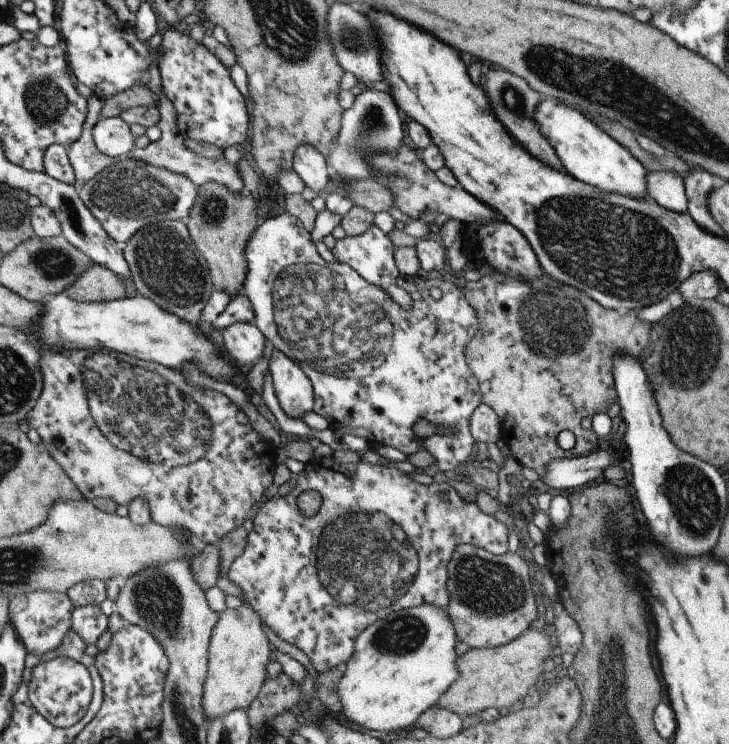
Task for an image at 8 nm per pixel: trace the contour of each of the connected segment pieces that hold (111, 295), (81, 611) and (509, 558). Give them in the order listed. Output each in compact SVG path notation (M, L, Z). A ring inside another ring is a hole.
M92 264L65 290L65 294L79 303L101 303L126 297L126 286L110 269Z
M96 605L76 607L73 610L71 621L73 629L87 645L96 644L108 628L108 617Z
M458 545L446 564L449 576L446 612L455 622L458 640L471 649L483 649L512 642L525 633L537 619L530 568L521 552L495 555L476 545Z

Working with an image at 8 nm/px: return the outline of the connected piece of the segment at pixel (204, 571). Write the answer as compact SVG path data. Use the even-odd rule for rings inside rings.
M208 544L204 546L201 553L191 560L190 570L194 580L204 592L212 587L216 587L216 582L218 582L218 578L220 577L220 555L218 545Z

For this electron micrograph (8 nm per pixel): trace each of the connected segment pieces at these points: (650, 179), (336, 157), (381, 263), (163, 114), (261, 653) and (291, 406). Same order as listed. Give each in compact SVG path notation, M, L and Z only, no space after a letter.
M652 171L647 174L647 191L660 206L679 213L687 212L687 194L684 179L670 171Z
M371 88L356 97L353 107L343 112L341 131L332 145L331 152L326 156L328 168L330 168L330 180L339 180L339 188L324 198L326 211L342 218L348 214L353 204L345 194L343 182L368 177L375 179L375 171L369 166L367 160L376 153L381 154L382 151L397 152L404 142L404 128L402 128L404 121L400 108L389 92Z
M372 225L364 234L355 237L344 237L336 241L334 249L331 250L335 260L351 266L366 282L383 288L404 310L410 310L412 297L399 286L398 267L395 263L395 247L387 234L384 234L376 225Z
M157 32L149 39L148 43L148 52L150 52L152 60L150 60L150 66L148 67L149 81L147 87L159 96L158 112L160 113L160 120L157 122L157 125L162 132L162 136L160 140L152 141L145 149L134 147L128 157L134 157L136 161L148 163L157 167L164 167L172 172L186 175L197 186L203 185L208 181L214 181L224 185L235 193L243 192L244 183L242 182L242 177L240 176L240 170L238 169L237 164L232 164L226 157L220 157L217 159L201 157L193 151L190 151L184 145L185 137L180 133L174 105L162 92L162 78L159 71L159 60L155 57L155 53L157 53L159 46L163 43L163 35Z
M242 604L218 615L209 642L208 672L204 683L203 709L208 722L232 709L250 706L268 678L266 666L274 658L274 650L262 627L262 619L252 607Z
M274 348L269 362L270 372L272 373L275 395L279 404L290 418L300 418L308 411L313 410L313 386L306 373L300 368L299 363L288 358L281 350Z

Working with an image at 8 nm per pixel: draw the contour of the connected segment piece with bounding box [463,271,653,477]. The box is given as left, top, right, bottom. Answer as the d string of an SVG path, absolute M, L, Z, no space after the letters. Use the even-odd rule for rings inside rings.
M493 271L492 274L484 274L479 281L468 281L463 293L479 322L477 333L465 348L465 359L471 373L477 378L482 402L490 406L501 420L501 438L510 449L510 456L544 477L548 463L592 452L592 448L598 444L598 438L592 430L586 430L582 422L598 412L608 412L618 400L612 376L612 358L616 356L614 350L624 348L628 354L638 356L648 346L653 326L638 317L637 310L624 315L602 308L586 294L556 282L546 272L527 283ZM562 430L570 430L576 437L575 446L569 450L558 445L558 434Z

